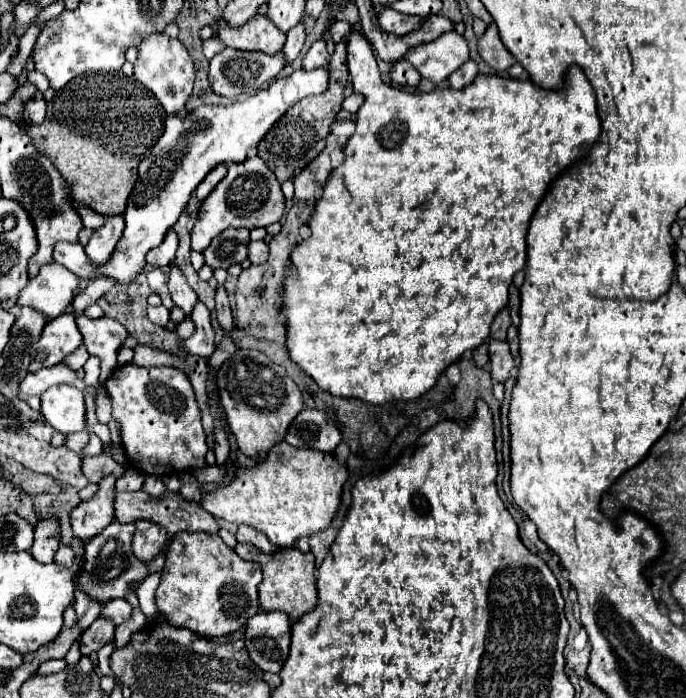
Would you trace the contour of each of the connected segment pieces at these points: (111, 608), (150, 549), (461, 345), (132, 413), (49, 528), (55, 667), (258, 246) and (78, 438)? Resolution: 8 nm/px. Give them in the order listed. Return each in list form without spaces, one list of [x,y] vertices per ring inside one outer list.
[[[115,598],[101,608],[101,618],[107,618],[115,624],[121,624],[121,622],[129,620],[129,610],[131,610],[131,606],[123,598]]]
[[[139,520],[135,526],[137,526],[137,530],[135,530],[133,542],[131,542],[133,554],[141,562],[151,562],[159,554],[163,542],[167,540],[167,532],[161,526],[147,522],[147,520]]]
[[[351,32],[349,34],[349,44],[347,44],[347,64],[349,64],[349,76],[351,76],[351,84],[353,84],[353,92],[355,94],[361,94],[365,100],[363,100],[363,106],[357,110],[355,114],[355,132],[353,136],[347,140],[343,152],[345,152],[345,160],[341,166],[337,166],[327,184],[323,186],[323,198],[317,202],[315,206],[315,212],[313,216],[309,218],[309,228],[311,228],[311,236],[307,240],[301,240],[293,252],[291,252],[291,264],[297,268],[297,276],[285,276],[285,282],[281,286],[283,290],[283,300],[281,300],[281,310],[285,312],[285,326],[287,326],[287,340],[285,340],[285,346],[289,350],[289,358],[301,368],[305,370],[315,382],[319,388],[325,388],[327,392],[331,392],[333,396],[341,396],[341,398],[359,398],[367,404],[385,404],[385,402],[391,402],[391,400],[415,400],[419,396],[423,396],[427,390],[431,390],[439,378],[439,374],[449,366],[453,364],[457,358],[461,358],[461,354],[465,350],[473,350],[477,346],[481,346],[487,338],[489,338],[489,326],[495,318],[495,314],[507,306],[507,300],[509,300],[509,284],[513,282],[513,274],[523,270],[523,256],[527,260],[527,254],[525,254],[525,236],[527,236],[527,228],[529,228],[529,220],[537,208],[537,204],[543,200],[543,194],[547,192],[547,186],[551,186],[551,182],[565,170],[569,168],[573,162],[581,160],[591,144],[599,138],[599,114],[595,110],[595,94],[593,94],[593,88],[589,84],[589,80],[585,78],[583,70],[581,68],[569,68],[567,72],[567,80],[565,80],[565,88],[561,90],[545,90],[545,88],[539,88],[535,86],[531,80],[515,80],[515,78],[501,78],[501,76],[477,76],[473,84],[469,84],[467,88],[463,90],[453,90],[453,88],[435,88],[431,92],[419,92],[419,94],[409,94],[405,90],[399,90],[399,88],[393,88],[391,84],[385,84],[381,80],[381,72],[377,68],[377,60],[375,60],[375,54],[373,54],[373,48],[369,44],[369,40],[357,32]]]
[[[127,364],[127,366],[117,368],[109,376],[105,388],[113,402],[113,418],[121,424],[121,444],[133,468],[161,478],[161,476],[179,474],[197,466],[205,466],[207,442],[205,442],[205,434],[201,426],[199,406],[197,406],[191,382],[179,368],[173,368],[173,366],[141,368],[135,364]]]
[[[41,520],[35,528],[35,540],[33,540],[33,546],[31,546],[29,554],[41,564],[53,562],[53,556],[59,548],[57,534],[59,532],[57,532],[57,522],[55,520]]]
[[[47,660],[37,668],[37,674],[53,674],[59,670],[65,670],[65,660]]]
[[[261,240],[261,242],[251,242],[249,244],[249,260],[251,264],[263,264],[269,256],[269,246]]]
[[[83,428],[75,434],[69,434],[67,440],[65,440],[65,446],[73,452],[81,452],[87,446],[87,442],[89,442],[89,432],[87,432],[87,428]]]

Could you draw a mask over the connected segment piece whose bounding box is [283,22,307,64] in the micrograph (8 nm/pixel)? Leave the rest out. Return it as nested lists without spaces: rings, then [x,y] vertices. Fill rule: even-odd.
[[[299,22],[297,26],[293,26],[293,28],[289,30],[287,42],[285,42],[285,46],[283,46],[287,64],[293,62],[293,60],[299,56],[301,48],[303,48],[303,42],[305,42],[305,36],[307,36],[307,34],[305,34],[305,24],[303,24],[303,22]]]

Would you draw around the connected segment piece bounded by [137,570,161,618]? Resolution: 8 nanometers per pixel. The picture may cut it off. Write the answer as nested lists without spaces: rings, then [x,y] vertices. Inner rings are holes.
[[[161,570],[157,574],[147,576],[147,580],[143,580],[143,586],[137,590],[137,598],[139,598],[139,608],[145,616],[153,618],[153,614],[157,614],[155,606],[153,606],[153,598],[155,598],[155,590],[159,586],[161,580]]]

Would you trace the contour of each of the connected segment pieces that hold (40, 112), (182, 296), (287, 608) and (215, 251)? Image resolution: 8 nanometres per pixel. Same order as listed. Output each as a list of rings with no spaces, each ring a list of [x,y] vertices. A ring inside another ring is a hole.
[[[31,100],[27,103],[26,108],[31,114],[33,124],[41,124],[45,120],[47,104],[44,100]]]
[[[177,264],[169,266],[169,294],[173,298],[173,302],[185,310],[185,314],[189,316],[189,310],[193,308],[193,302],[197,302],[197,294],[193,292],[193,288],[189,286],[189,282],[185,280],[183,272],[177,268]]]
[[[237,544],[235,552],[243,560],[259,562],[263,568],[263,582],[259,584],[259,602],[263,610],[281,610],[287,612],[291,620],[299,620],[305,612],[317,606],[317,588],[315,588],[315,558],[311,552],[301,552],[299,548],[283,548],[277,554],[267,556],[253,544]]]
[[[227,228],[205,248],[205,264],[211,268],[229,268],[231,264],[241,264],[247,258],[247,244],[247,228]]]

